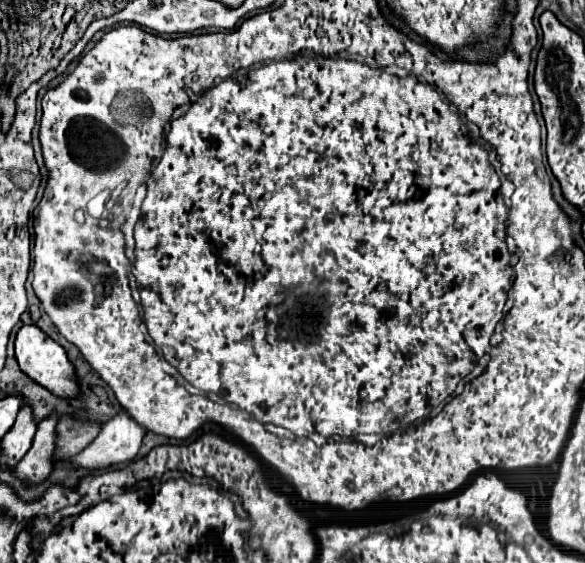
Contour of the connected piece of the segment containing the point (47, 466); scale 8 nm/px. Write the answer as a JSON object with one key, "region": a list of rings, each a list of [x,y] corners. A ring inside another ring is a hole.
{"region":[[[52,412],[50,416],[46,416],[40,424],[38,424],[38,432],[34,436],[34,444],[28,450],[28,454],[18,462],[16,466],[16,474],[24,480],[28,480],[30,484],[42,482],[50,476],[52,472],[52,454],[56,448],[56,426],[58,420],[62,416],[58,412]]]}

